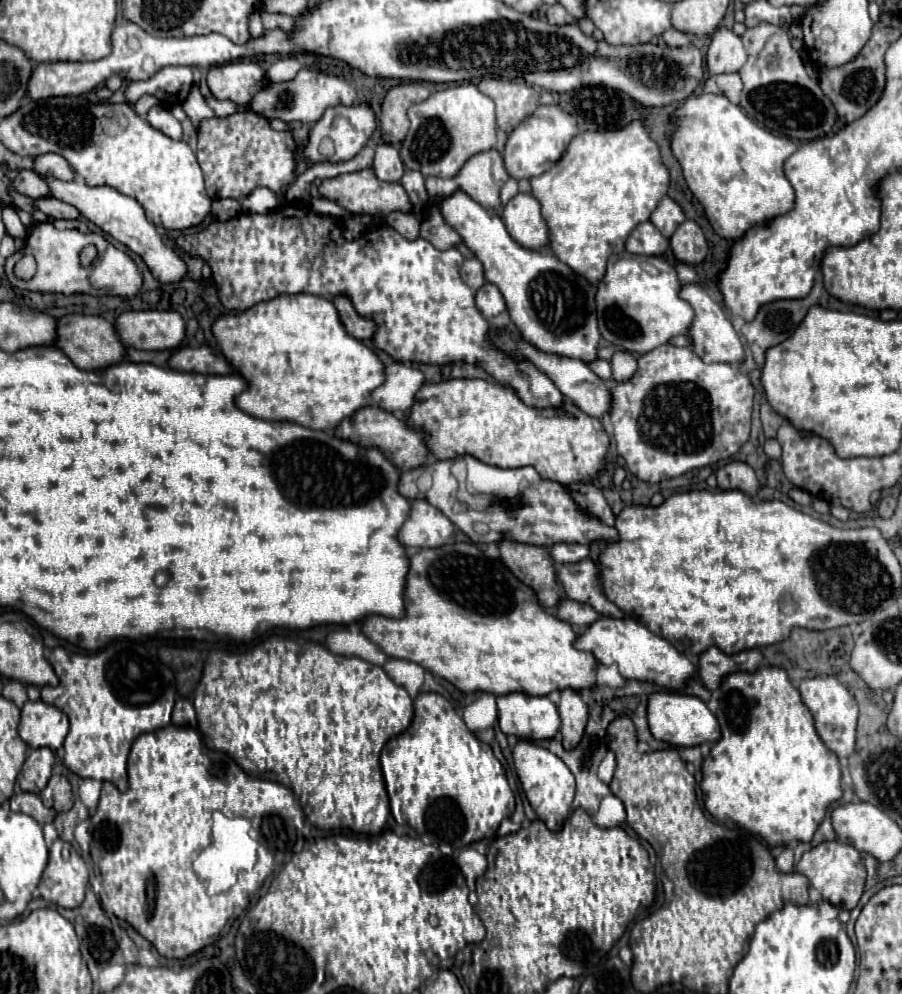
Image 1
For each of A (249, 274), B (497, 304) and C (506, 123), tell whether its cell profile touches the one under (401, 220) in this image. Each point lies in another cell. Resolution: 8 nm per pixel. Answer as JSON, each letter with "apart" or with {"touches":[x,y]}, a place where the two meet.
{"A":{"touches":[399,232]},"B":"apart","C":"apart"}

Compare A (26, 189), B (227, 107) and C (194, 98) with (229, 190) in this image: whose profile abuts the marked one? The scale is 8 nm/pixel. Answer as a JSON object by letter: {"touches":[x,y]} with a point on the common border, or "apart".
{"A":"apart","B":{"touches":[231,114]},"C":{"touches":[202,120]}}

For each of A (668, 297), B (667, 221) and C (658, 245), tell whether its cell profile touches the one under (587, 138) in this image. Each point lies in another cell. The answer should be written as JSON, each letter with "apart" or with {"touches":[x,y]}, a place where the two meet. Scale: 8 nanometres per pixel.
{"A":{"touches":[606,265]},"B":{"touches":[657,206]},"C":{"touches":[634,230]}}

